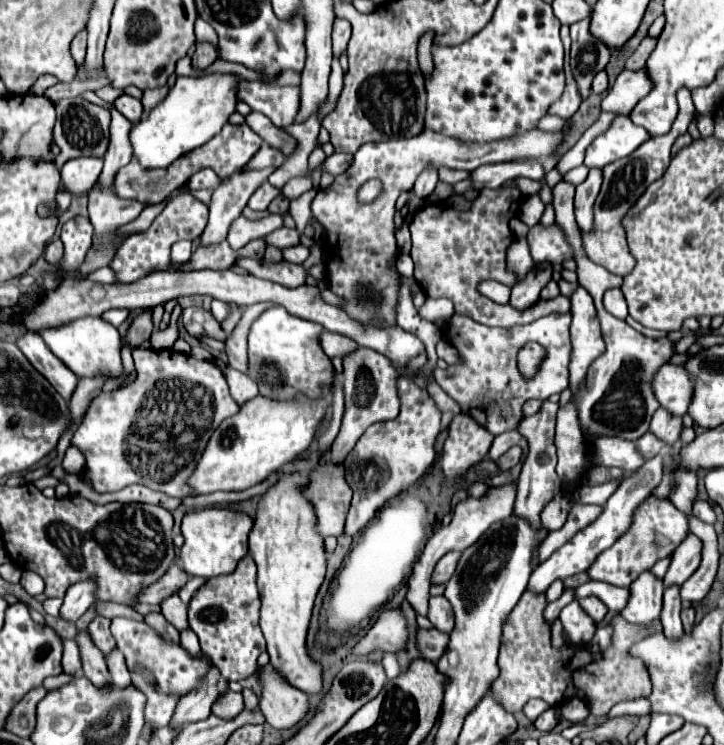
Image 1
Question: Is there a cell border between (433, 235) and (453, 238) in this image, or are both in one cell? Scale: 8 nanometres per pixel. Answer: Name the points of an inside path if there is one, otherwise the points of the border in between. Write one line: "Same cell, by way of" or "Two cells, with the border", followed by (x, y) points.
Same cell, by way of (443, 236)

